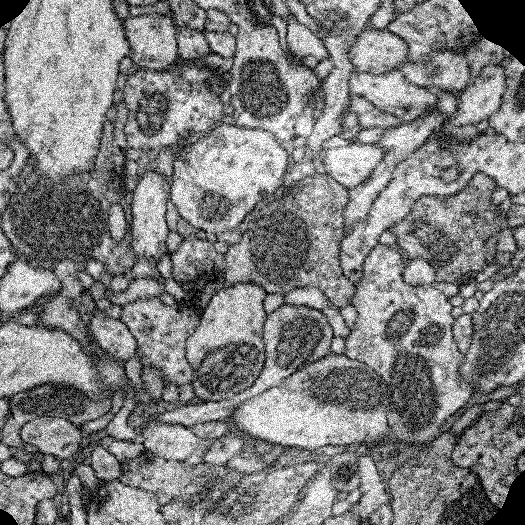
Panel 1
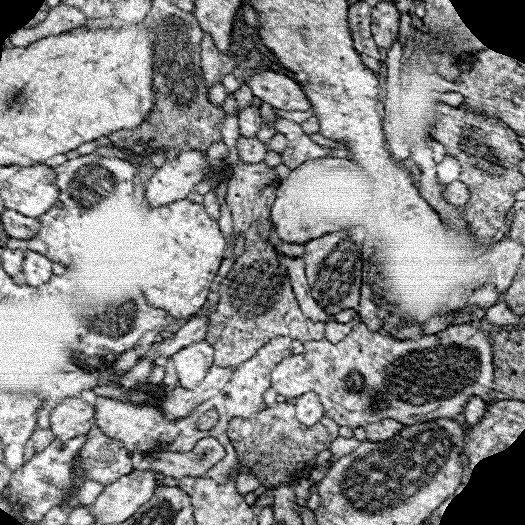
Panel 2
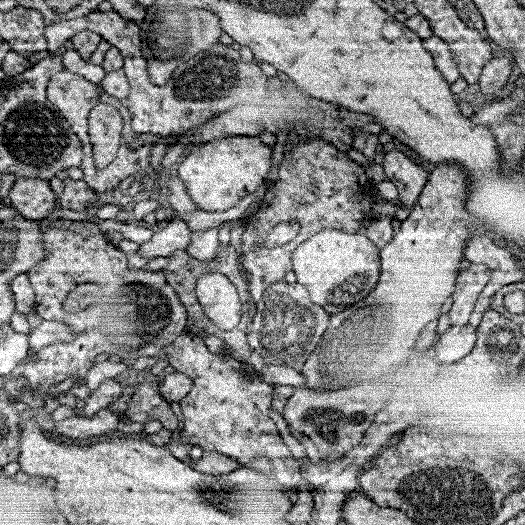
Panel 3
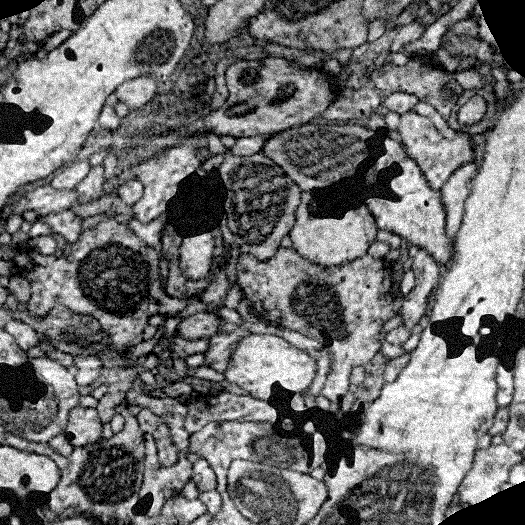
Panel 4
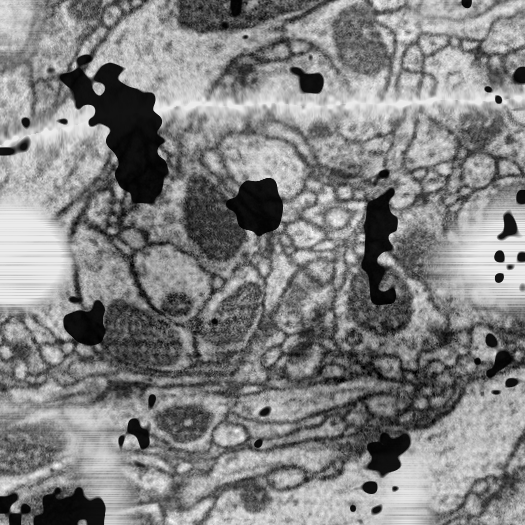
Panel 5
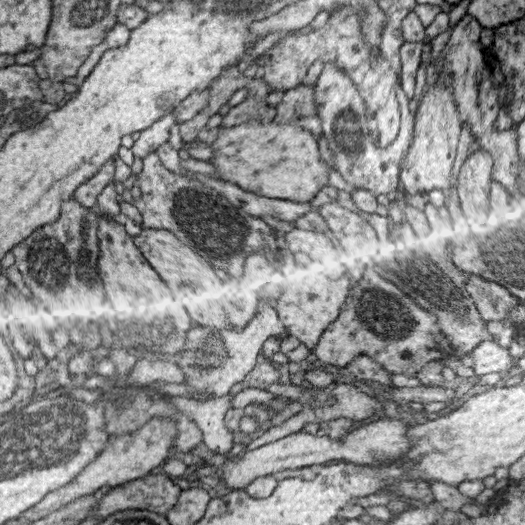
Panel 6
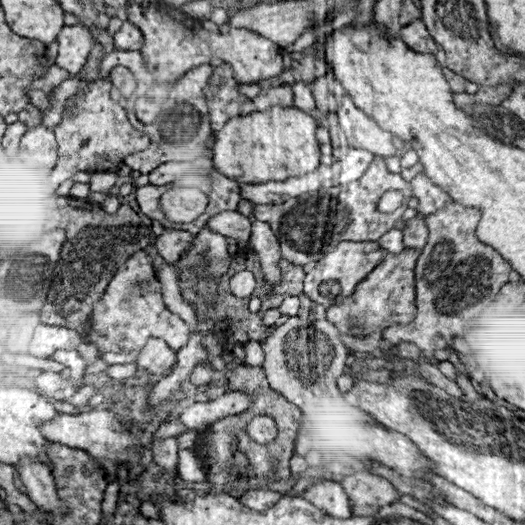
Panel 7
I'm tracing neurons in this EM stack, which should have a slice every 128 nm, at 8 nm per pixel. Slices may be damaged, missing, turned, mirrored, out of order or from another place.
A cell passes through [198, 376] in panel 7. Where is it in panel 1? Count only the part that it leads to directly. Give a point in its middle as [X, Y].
[419, 273]

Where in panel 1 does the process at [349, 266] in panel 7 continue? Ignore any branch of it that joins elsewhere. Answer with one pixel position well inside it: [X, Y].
[227, 348]

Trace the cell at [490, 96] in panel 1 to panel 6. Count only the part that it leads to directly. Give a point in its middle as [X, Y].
[504, 248]

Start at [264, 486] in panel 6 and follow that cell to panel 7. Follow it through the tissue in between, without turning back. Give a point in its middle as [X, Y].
[259, 501]

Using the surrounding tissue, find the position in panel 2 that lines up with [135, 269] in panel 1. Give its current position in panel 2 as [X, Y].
[231, 131]

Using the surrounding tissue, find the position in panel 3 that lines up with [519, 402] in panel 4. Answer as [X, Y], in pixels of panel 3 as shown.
[444, 32]

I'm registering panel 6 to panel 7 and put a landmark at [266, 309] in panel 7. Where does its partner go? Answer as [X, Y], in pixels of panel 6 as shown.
[246, 312]

